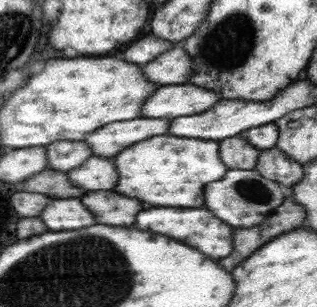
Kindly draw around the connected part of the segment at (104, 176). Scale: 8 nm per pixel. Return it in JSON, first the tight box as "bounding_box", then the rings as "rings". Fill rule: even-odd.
{"bounding_box":[68,155,118,191],"rings":[[[94,155],[88,163],[84,163],[84,167],[70,171],[68,177],[74,179],[74,183],[78,183],[86,191],[102,191],[102,189],[108,191],[114,189],[118,181],[114,159],[106,159],[98,155]]]}

